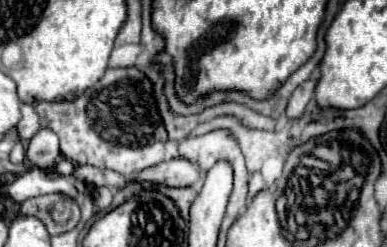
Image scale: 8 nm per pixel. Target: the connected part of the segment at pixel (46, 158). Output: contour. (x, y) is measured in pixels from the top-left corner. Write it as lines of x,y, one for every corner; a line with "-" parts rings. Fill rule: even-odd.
40,129
26,149
26,161
34,167
46,169
54,165
60,159
60,147
58,147
58,135
50,129

